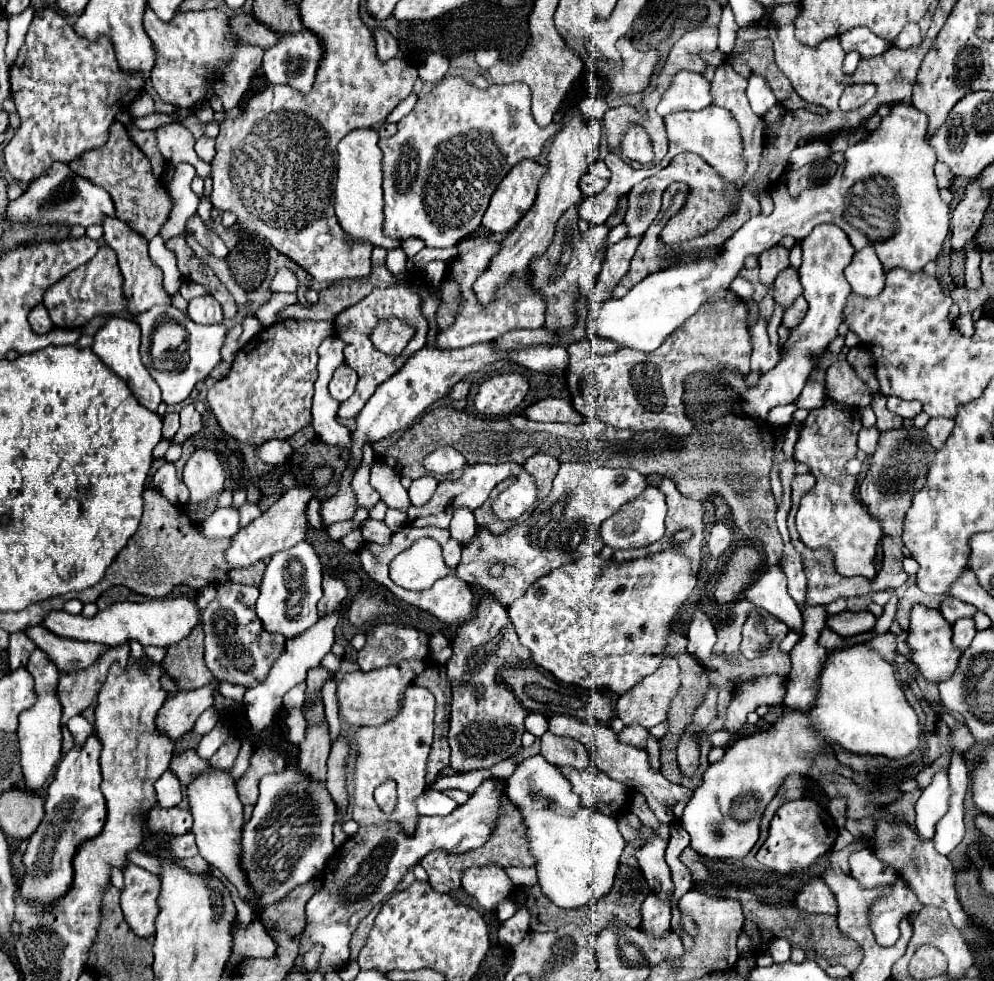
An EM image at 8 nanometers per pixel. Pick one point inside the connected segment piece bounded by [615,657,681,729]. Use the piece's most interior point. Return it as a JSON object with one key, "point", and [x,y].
{"point":[647,703]}

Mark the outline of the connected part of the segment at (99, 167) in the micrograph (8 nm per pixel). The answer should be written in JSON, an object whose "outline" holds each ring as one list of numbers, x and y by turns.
{"outline":[[113,123,111,125,111,137,109,141,102,147,85,152,81,157,71,161,69,167,75,175,85,177,89,179,91,183,103,187,113,203,115,203,115,209,117,209,117,217,125,223,131,225,131,229,135,229,139,235,143,235,147,241,151,241,163,221,167,219,169,215,169,207,171,207,171,201,169,201,169,193,165,191,165,187,153,177,151,173,151,163,149,159,129,139,127,135,127,129,121,125,121,123]]}

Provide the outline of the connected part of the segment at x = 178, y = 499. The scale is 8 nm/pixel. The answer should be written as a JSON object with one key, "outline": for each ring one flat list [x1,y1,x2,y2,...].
{"outline":[[173,463,161,465,161,467,155,471,151,483,153,483,155,491,159,491,165,499,169,499,169,501,175,503,175,505,185,505,187,499,189,499,187,487,185,487,185,483,177,477]]}

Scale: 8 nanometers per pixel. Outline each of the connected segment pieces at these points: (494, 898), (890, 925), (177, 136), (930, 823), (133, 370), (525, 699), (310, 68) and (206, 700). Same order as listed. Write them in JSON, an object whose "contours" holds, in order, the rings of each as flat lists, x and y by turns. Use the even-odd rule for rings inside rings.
{"contours":[[[483,865,463,873,463,889,473,895,481,907,495,911,497,903,513,893,513,881,507,877,503,867]],[[901,879,893,885,893,893,885,899,879,899,871,911,871,929,877,937,877,943,883,947,893,945,900,937,899,921,901,915,919,911,921,905,913,889,901,889]],[[171,123,155,131,157,133,157,147,165,161,177,165,177,163,191,163,201,179,207,179,211,173,209,163,201,161,193,149,195,137,181,125,181,123]],[[935,773,933,783,927,789,923,789,915,805,917,835,923,841,933,839,935,825,947,813,947,809,949,809,949,779,945,773]],[[107,319,107,323,95,333,95,341,93,341,93,351,99,355,99,359,111,367,121,379,127,381,131,393,135,395,135,399,147,407,149,411,157,411,159,403,161,403,161,391,159,385,155,383,155,379,149,375,147,367,141,361,141,353,139,353,139,337,141,331,137,327,137,323,133,323,131,319]],[[509,667,505,671,501,671,501,677,505,679,505,683,509,683,509,687,513,689,515,697,521,701,521,705,527,711,537,711,543,715,571,715,577,719,597,719,597,721,611,721,613,715,613,707,611,707,611,699,607,695,603,695,601,691,595,689,581,689,577,685,567,685,567,683,559,683,555,679,545,677,543,673,539,673,533,667]],[[307,29,283,37,263,55,263,73,269,83,285,83,305,93,315,81,317,63,323,55,321,41]],[[217,683,205,685,197,691,187,691,187,693,175,693,169,695,165,701,165,707,157,713,157,731,161,735,169,735,169,739,179,739,183,737,189,727,197,721,197,717,213,707,213,693,217,691]]]}

